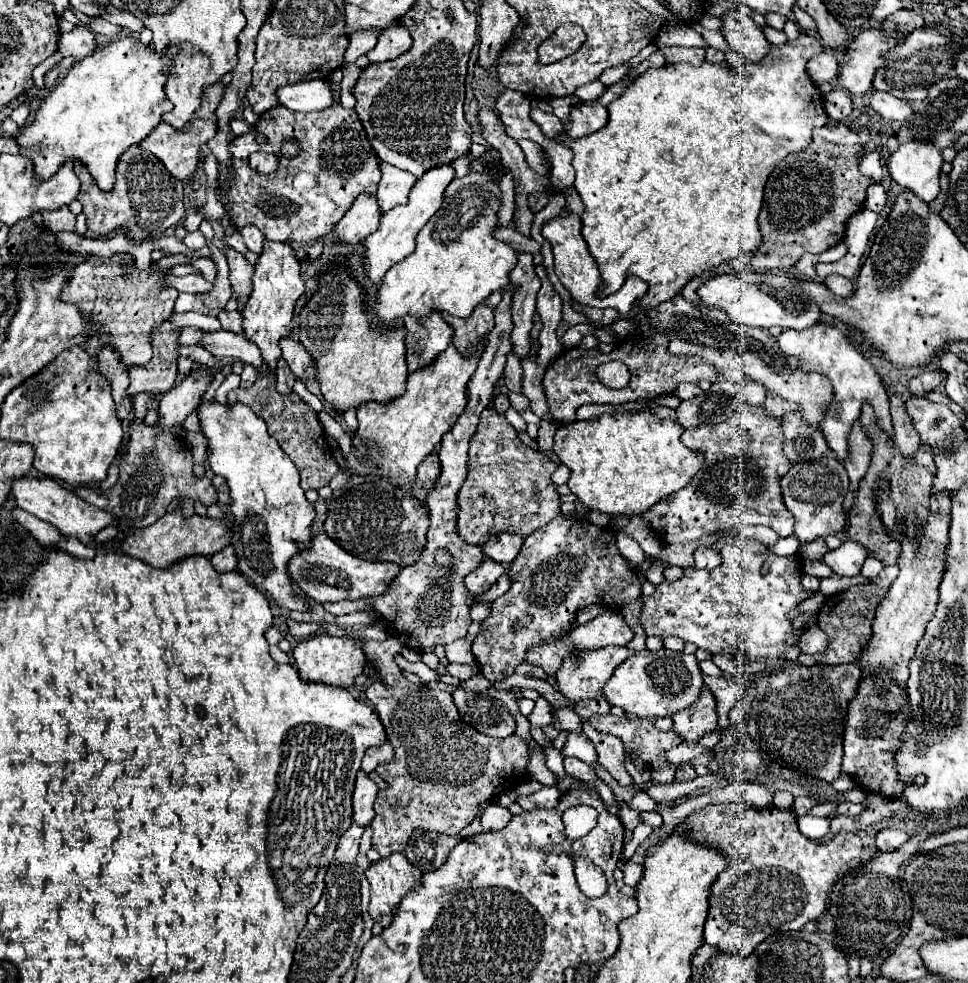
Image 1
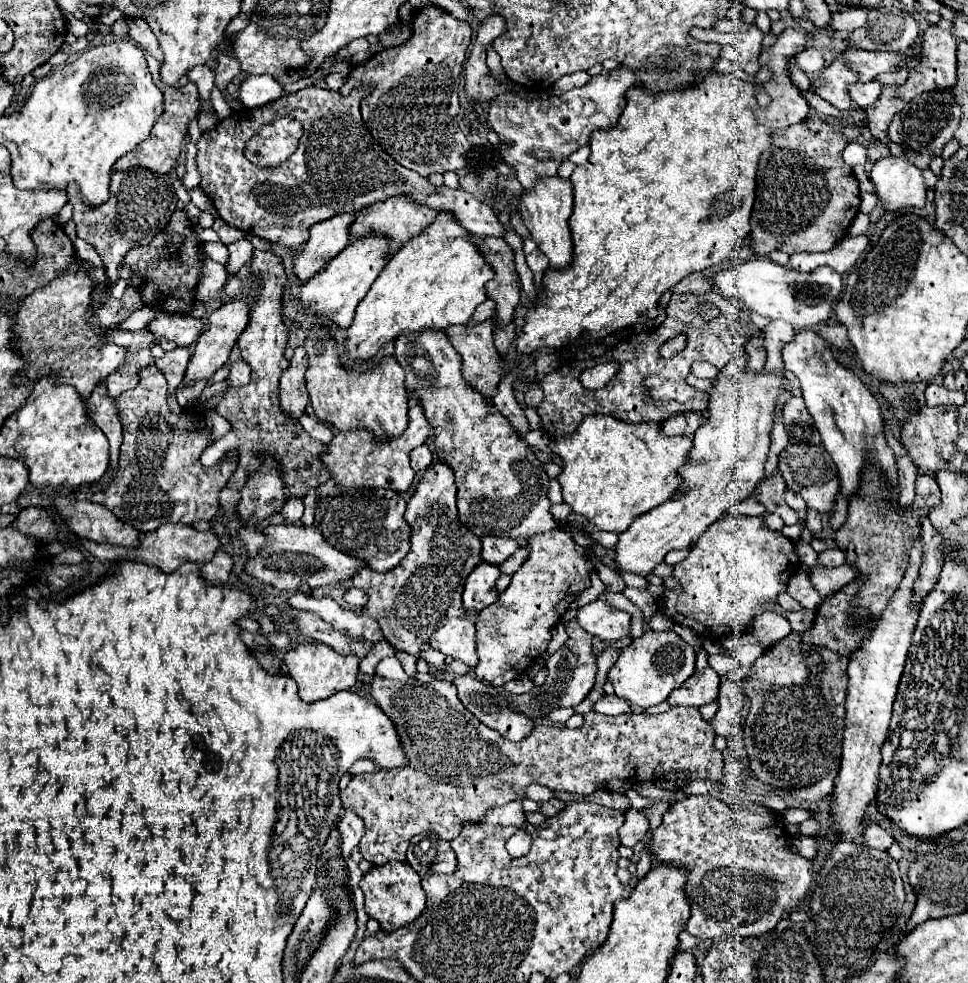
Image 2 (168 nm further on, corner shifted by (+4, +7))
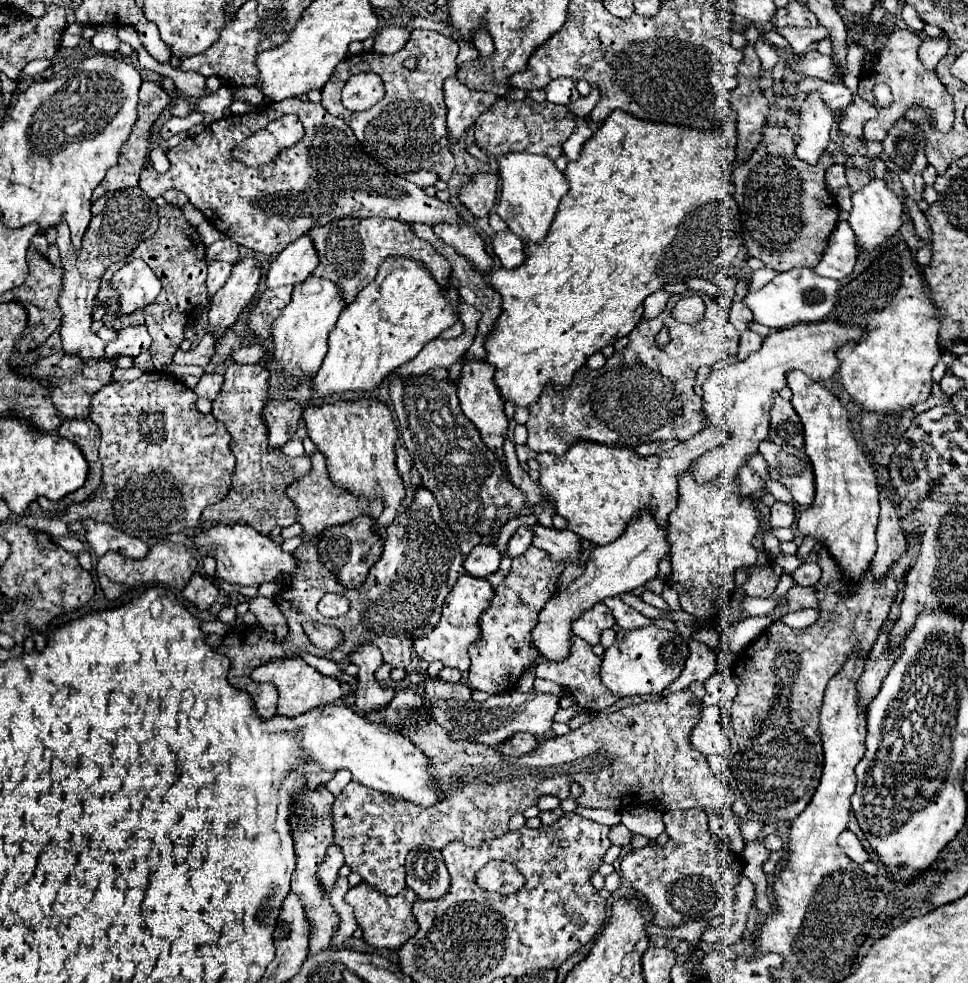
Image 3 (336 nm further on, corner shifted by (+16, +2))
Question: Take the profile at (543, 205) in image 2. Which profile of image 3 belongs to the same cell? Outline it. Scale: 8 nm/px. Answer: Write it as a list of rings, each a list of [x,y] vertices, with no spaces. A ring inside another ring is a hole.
[[[510,152],[506,156],[500,156],[498,172],[502,178],[502,196],[498,204],[500,218],[524,242],[544,240],[548,226],[556,214],[558,202],[570,188],[566,176],[554,166],[554,162],[548,156],[524,152]]]

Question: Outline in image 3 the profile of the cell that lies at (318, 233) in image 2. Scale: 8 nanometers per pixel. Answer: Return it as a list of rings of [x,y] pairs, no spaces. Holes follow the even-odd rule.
[[[304,234],[288,248],[284,248],[270,264],[270,270],[266,274],[266,286],[296,286],[312,274],[316,264],[316,250],[312,248],[312,240],[308,240],[308,234]]]

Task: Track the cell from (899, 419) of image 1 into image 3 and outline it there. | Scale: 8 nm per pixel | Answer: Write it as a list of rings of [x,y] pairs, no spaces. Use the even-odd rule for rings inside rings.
[[[880,492],[880,524],[878,524],[878,552],[872,560],[870,572],[874,578],[884,578],[894,564],[900,562],[900,558],[906,554],[906,536],[900,528],[900,516],[898,508],[888,502],[888,492]]]

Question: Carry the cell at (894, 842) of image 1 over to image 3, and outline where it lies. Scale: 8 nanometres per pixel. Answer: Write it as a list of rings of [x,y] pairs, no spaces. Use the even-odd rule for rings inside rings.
[[[844,830],[844,832],[840,834],[840,838],[838,838],[838,844],[840,844],[840,848],[846,852],[846,856],[848,856],[850,860],[854,860],[856,864],[864,864],[866,860],[870,860],[870,858],[868,858],[868,852],[862,848],[862,844],[860,844],[860,840],[856,838],[854,832]]]

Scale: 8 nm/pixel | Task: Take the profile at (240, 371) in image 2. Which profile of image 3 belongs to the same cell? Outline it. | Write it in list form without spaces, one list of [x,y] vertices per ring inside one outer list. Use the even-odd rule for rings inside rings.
[[[204,374],[200,378],[200,382],[194,386],[194,392],[198,396],[204,396],[208,400],[214,400],[222,388],[222,382],[224,382],[224,376],[222,374]]]

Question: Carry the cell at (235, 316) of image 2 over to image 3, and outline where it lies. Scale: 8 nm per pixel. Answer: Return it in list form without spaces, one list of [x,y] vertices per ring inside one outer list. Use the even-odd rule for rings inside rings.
[[[240,258],[232,266],[232,274],[222,290],[216,292],[210,304],[208,320],[214,332],[224,334],[236,322],[244,306],[250,304],[260,282],[260,264],[254,258]]]

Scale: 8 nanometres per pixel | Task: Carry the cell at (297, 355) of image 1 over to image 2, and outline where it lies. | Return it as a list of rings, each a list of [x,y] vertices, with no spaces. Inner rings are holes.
[[[296,347],[290,367],[280,377],[282,409],[292,417],[300,417],[310,401],[308,389],[306,389],[306,379],[304,379],[306,369],[308,369],[306,351],[302,347]]]

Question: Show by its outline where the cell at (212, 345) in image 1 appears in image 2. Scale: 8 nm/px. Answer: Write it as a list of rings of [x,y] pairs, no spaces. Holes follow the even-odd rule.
[[[158,313],[156,319],[146,327],[156,335],[156,343],[166,337],[174,341],[178,347],[190,347],[202,333],[202,321],[190,315],[166,315]]]

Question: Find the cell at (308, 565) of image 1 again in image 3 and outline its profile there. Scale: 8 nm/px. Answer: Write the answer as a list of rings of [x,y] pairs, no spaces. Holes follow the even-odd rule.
[[[220,524],[220,526],[212,526],[210,530],[194,532],[194,544],[200,550],[200,556],[208,556],[214,550],[218,576],[224,578],[226,582],[240,584],[240,586],[272,582],[282,572],[290,574],[292,568],[296,568],[296,562],[292,560],[290,552],[284,552],[274,540],[244,524],[232,524],[232,526]]]

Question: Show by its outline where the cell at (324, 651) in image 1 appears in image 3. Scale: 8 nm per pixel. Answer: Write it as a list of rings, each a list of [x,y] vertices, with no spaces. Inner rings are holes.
[[[282,658],[282,660],[262,664],[250,674],[250,678],[254,682],[272,682],[276,686],[278,714],[288,716],[288,718],[294,718],[298,714],[304,714],[304,712],[320,708],[320,706],[328,706],[328,704],[332,704],[340,698],[346,698],[350,694],[348,684],[340,684],[336,678],[328,678],[328,676],[320,674],[318,670],[308,666],[302,658]]]

